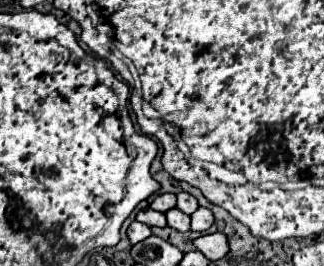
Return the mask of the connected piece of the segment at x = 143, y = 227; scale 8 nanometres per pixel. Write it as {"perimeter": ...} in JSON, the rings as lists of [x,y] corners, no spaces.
{"perimeter":[[[133,220],[133,222],[129,224],[129,228],[127,228],[127,236],[129,236],[131,244],[137,244],[137,242],[149,238],[149,236],[151,236],[151,230],[149,230],[147,224],[141,224],[141,222]]]}

